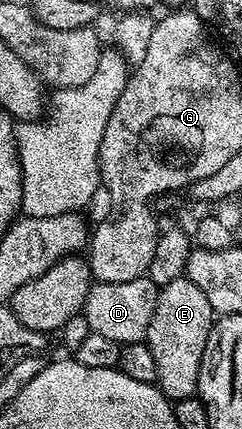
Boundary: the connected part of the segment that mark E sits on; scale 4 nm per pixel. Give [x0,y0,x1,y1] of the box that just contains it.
[145,277,216,399]

